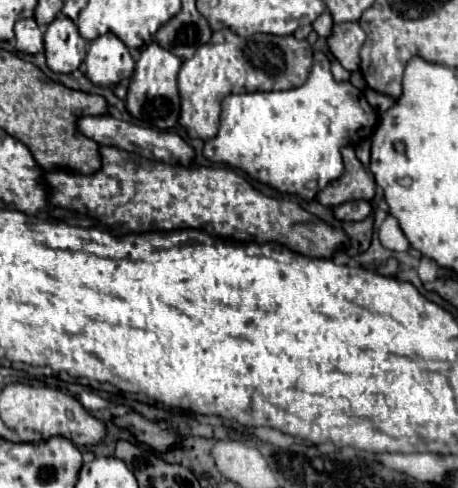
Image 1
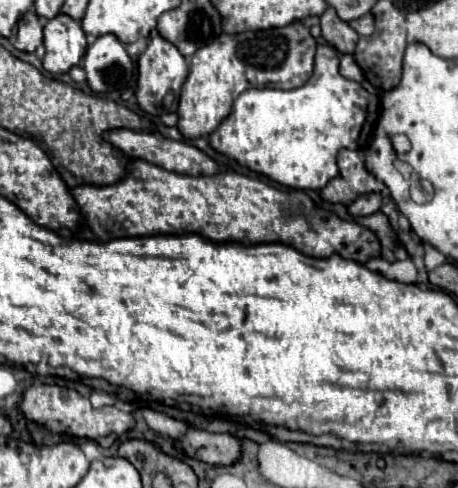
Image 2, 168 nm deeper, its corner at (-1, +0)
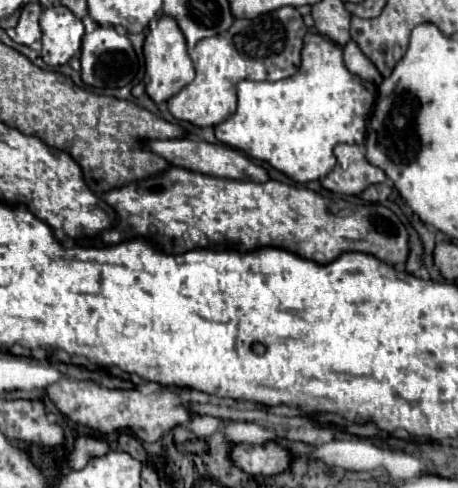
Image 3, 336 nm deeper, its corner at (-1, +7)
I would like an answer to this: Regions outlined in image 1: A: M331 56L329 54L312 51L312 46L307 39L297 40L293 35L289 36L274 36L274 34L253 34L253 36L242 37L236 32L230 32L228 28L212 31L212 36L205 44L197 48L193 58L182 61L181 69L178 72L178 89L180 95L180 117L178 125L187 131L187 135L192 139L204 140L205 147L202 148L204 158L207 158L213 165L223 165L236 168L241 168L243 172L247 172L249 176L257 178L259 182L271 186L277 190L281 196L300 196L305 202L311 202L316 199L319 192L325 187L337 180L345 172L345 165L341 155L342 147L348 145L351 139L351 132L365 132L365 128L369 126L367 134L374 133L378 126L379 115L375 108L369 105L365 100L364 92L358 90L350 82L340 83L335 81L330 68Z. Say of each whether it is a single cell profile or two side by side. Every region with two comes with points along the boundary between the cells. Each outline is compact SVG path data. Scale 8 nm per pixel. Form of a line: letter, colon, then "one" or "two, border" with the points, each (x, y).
A: two, border (314, 52), (306, 80), (296, 87), (229, 93), (220, 104), (216, 134), (205, 141)

